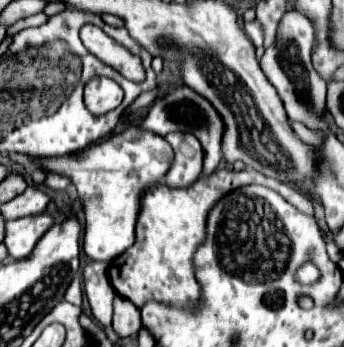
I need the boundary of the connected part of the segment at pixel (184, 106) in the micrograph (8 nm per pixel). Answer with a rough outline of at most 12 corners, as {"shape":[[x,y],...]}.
{"shape":[[179,87],[149,109],[141,129],[193,133],[201,175],[223,159],[223,121],[213,105]]}

